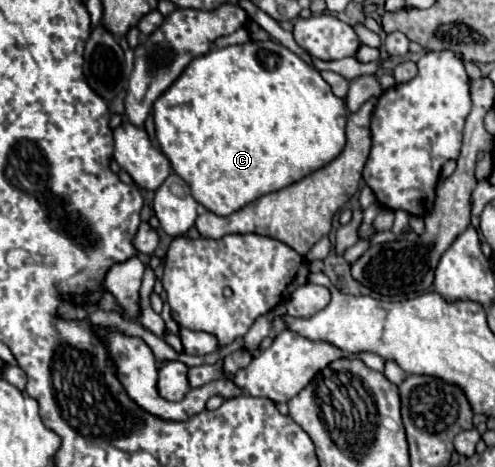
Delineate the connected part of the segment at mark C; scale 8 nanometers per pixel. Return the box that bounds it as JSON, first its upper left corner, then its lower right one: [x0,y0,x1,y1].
[153,40,347,216]

